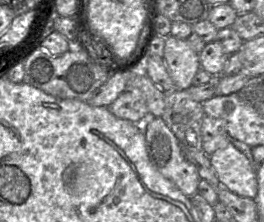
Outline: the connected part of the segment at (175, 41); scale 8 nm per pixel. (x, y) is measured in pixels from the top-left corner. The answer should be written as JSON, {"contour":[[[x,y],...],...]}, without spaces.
{"contour":[[[166,37],[163,59],[177,89],[187,90],[192,86],[192,79],[201,65],[199,53],[190,47],[186,39]]]}

